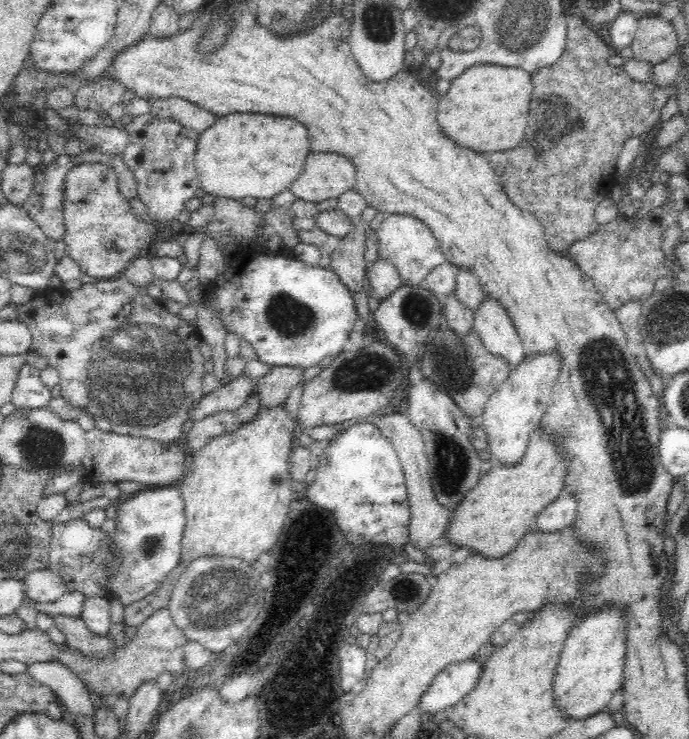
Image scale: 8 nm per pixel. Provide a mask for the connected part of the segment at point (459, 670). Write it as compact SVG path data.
M468 658L444 667L420 697L417 708L423 712L440 712L460 702L474 688L483 664Z

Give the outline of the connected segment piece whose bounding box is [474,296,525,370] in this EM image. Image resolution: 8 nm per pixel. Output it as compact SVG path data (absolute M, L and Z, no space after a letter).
M485 296L474 312L474 331L480 336L484 347L494 355L506 359L510 370L514 370L525 357L521 337L502 304Z

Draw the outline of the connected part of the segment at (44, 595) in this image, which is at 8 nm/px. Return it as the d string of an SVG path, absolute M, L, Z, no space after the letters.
M47 568L29 572L22 581L26 596L37 603L56 602L67 592L62 577Z

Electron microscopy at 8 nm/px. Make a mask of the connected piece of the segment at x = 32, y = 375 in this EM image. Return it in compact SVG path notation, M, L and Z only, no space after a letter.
M31 364L22 366L11 396L15 408L44 408L51 399L51 390L42 383L41 372Z

